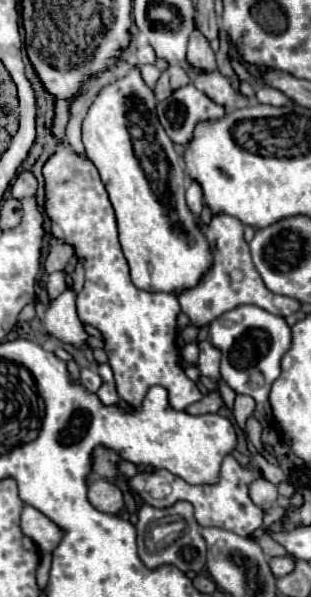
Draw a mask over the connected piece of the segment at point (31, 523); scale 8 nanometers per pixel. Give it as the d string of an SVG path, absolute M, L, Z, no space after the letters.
M25 504L23 508L21 528L23 534L29 536L39 546L43 556L49 556L59 546L59 540L63 538L63 530L31 504Z

